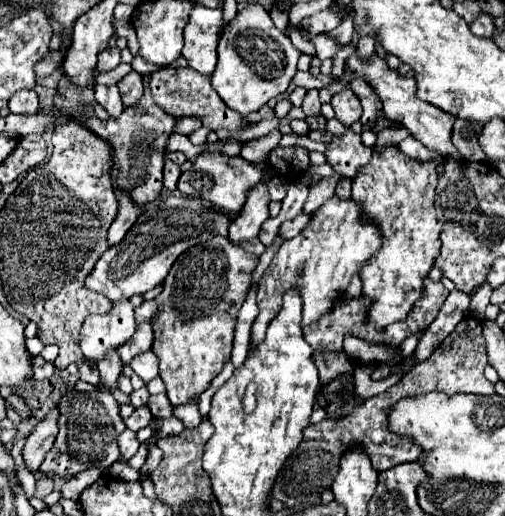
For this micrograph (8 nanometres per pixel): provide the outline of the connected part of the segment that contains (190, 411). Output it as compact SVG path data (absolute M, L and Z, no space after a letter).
M192 399L192 401L188 401L186 405L178 405L178 407L174 409L174 417L182 419L182 423L186 423L188 429L196 427L196 425L202 421L202 415L200 415L200 411L198 411L198 399Z

